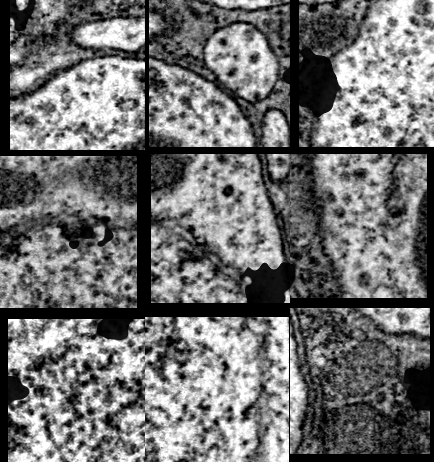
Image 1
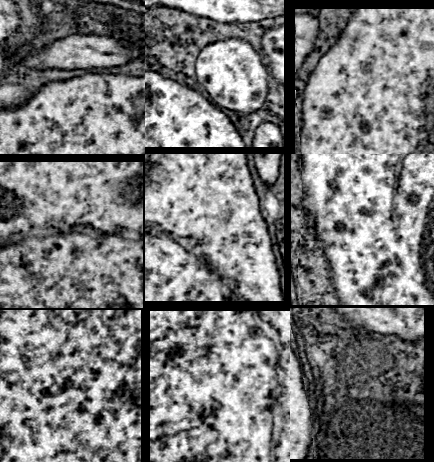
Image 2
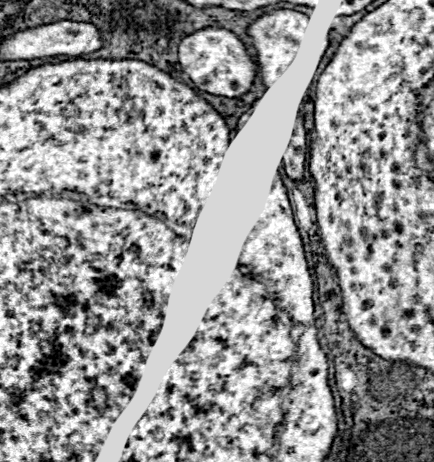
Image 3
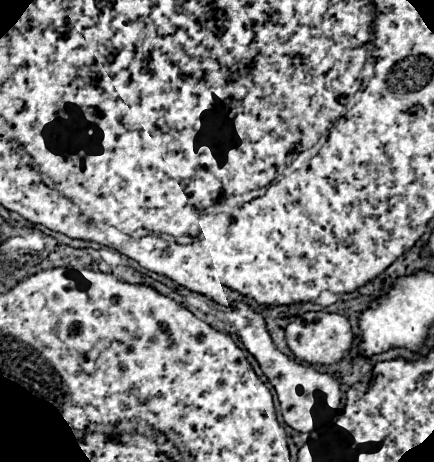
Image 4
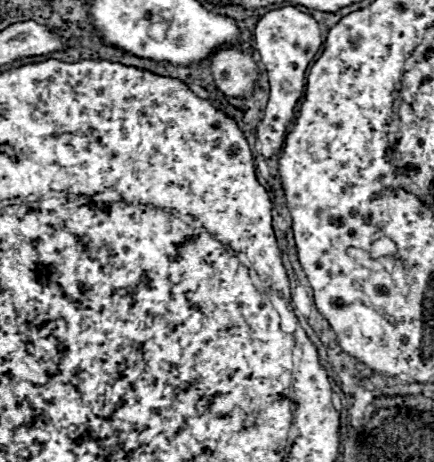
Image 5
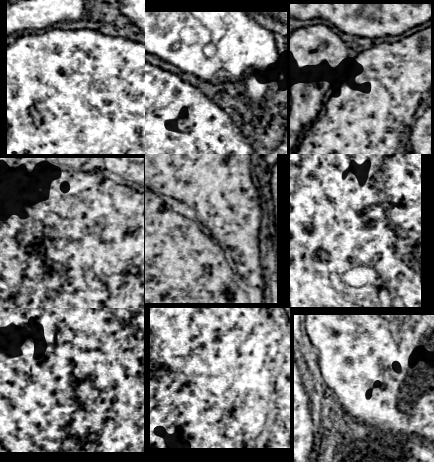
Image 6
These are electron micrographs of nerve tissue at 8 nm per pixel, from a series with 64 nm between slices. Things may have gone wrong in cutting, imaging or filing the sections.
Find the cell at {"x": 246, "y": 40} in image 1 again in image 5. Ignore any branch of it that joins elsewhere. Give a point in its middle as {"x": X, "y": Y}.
{"x": 235, "y": 71}

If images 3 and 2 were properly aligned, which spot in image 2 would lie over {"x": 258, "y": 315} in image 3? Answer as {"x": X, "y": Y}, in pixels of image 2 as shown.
{"x": 243, "y": 322}

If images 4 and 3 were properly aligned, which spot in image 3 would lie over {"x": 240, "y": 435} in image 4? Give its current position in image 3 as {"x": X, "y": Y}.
{"x": 361, "y": 97}

